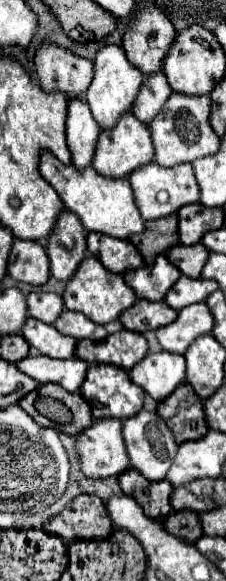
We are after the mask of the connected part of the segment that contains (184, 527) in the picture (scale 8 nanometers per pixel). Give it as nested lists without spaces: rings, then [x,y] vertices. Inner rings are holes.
[[[190,510],[168,514],[168,518],[164,518],[164,528],[188,544],[196,544],[202,538],[200,516]]]

